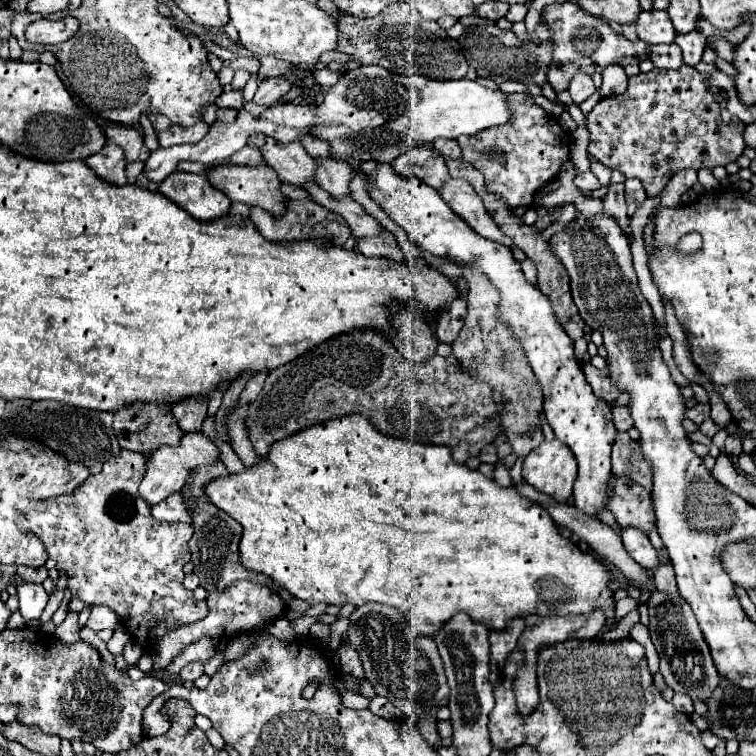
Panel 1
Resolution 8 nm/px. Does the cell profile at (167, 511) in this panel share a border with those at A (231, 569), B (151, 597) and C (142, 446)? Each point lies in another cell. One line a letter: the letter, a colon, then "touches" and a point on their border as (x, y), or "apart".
A: touches (189, 505)
B: touches (167, 521)
C: apart

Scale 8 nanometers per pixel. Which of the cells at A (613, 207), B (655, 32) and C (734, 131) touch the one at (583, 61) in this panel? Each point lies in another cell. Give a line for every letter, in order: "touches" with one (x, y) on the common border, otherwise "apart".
A: apart
B: touches (654, 43)
C: touches (670, 68)

